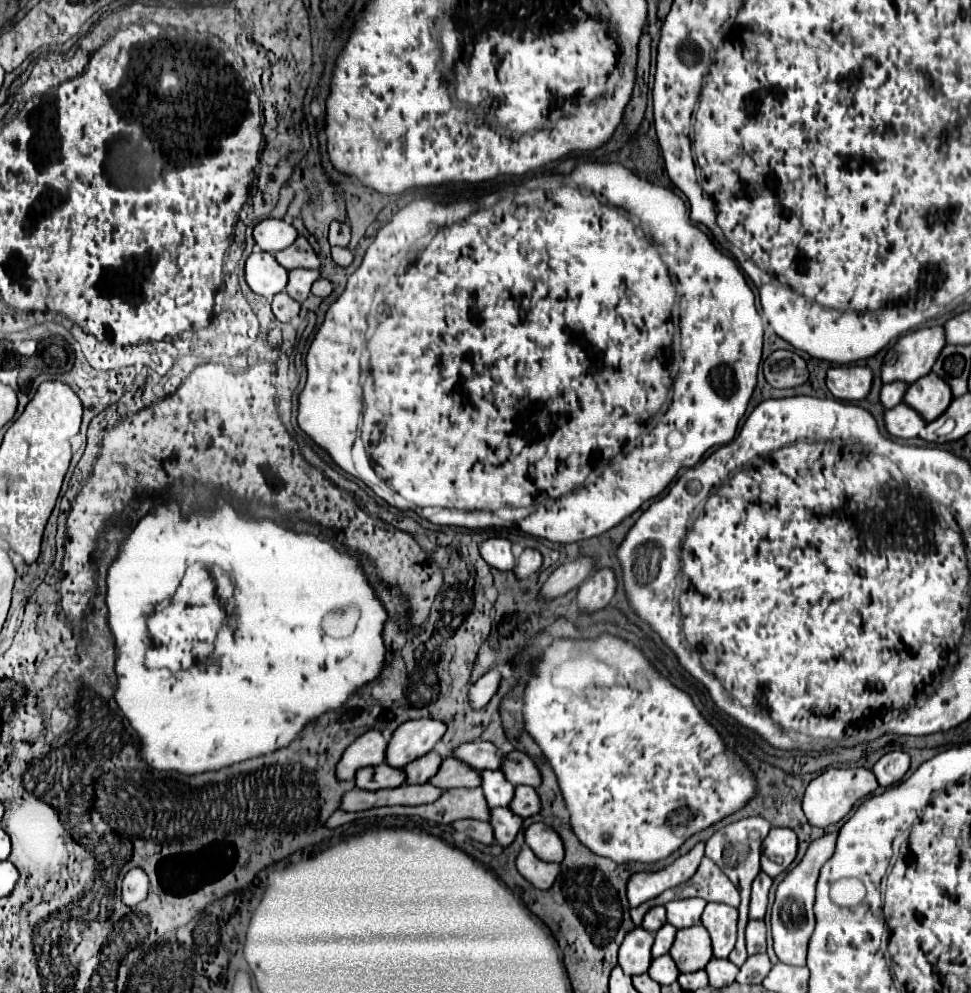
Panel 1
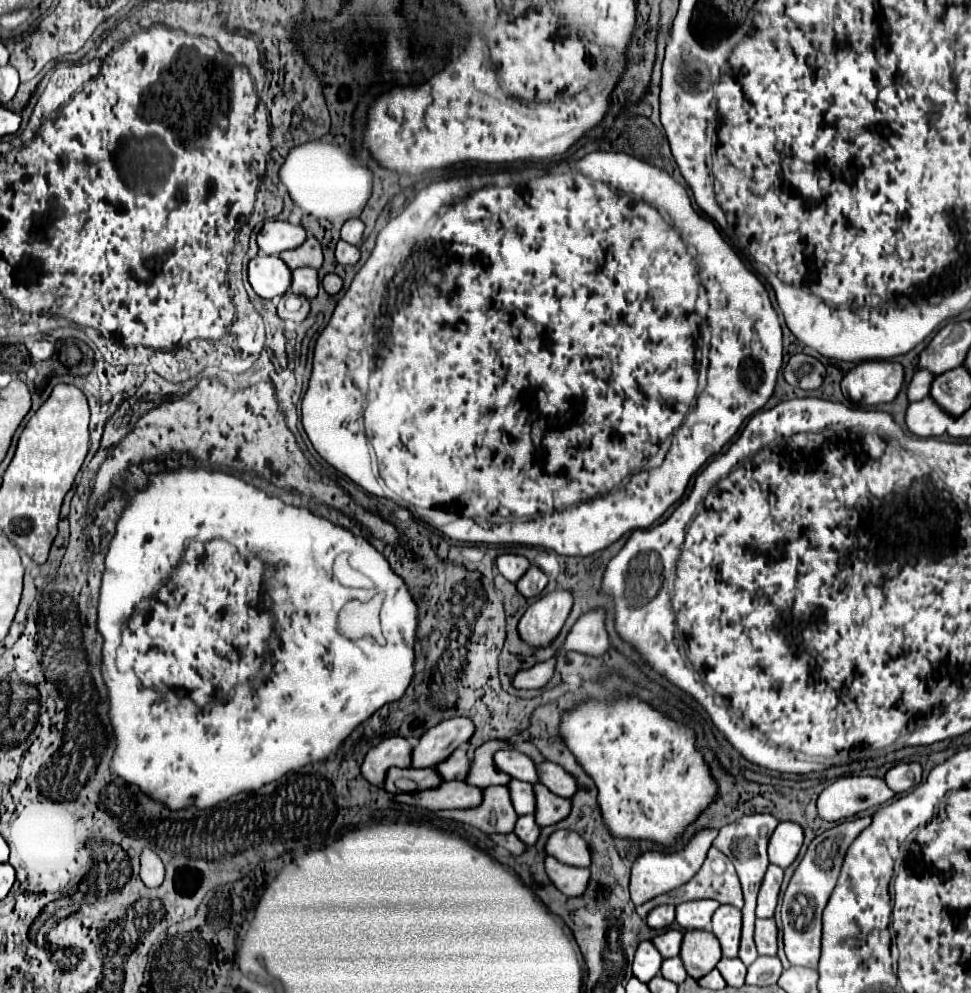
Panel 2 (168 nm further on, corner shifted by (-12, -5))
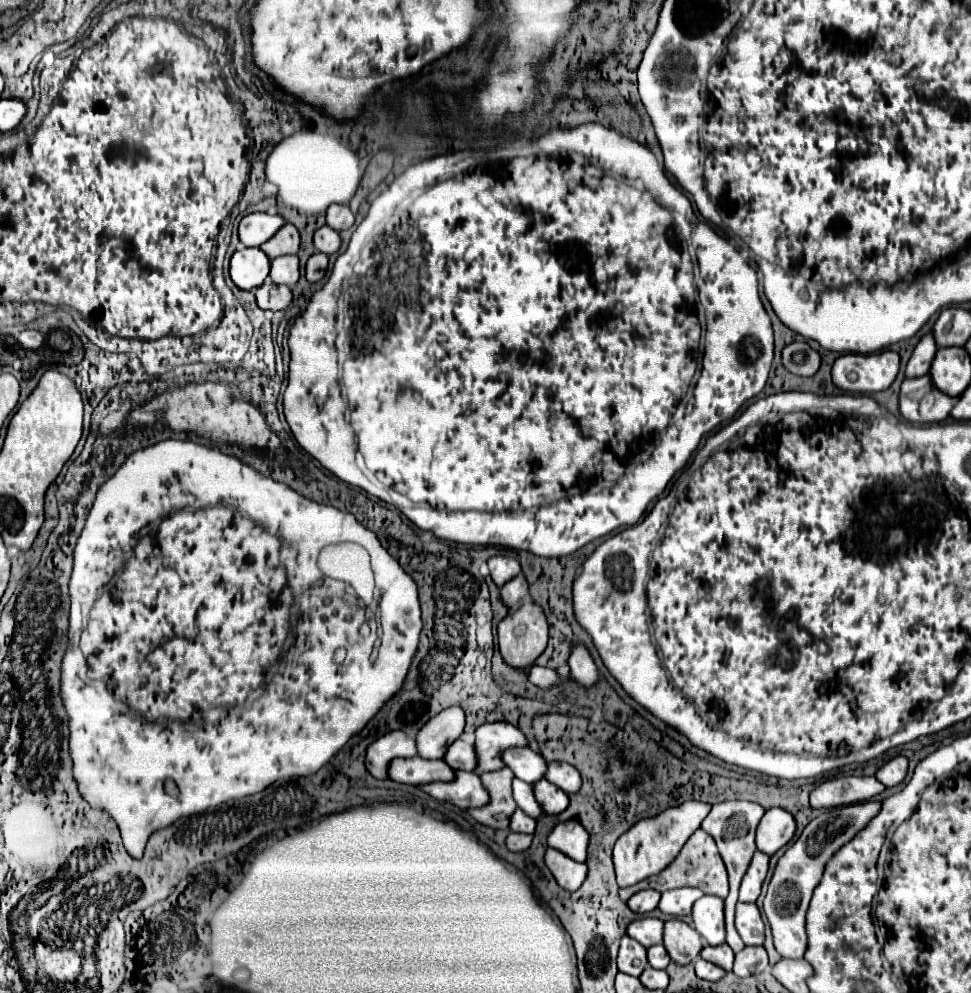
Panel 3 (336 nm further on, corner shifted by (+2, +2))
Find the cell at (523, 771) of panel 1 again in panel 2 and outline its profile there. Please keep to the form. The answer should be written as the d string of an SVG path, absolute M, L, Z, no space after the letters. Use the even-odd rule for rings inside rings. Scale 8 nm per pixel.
M544 760L542 764L536 766L536 772L538 772L538 782L550 788L554 794L562 798L570 798L574 794L576 782L574 778L570 778L570 774L566 774L566 770L562 770L562 766Z

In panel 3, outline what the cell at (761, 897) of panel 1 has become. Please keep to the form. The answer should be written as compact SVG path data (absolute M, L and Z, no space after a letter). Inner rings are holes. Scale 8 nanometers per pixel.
M762 851L754 853L754 859L752 859L752 863L742 879L742 885L740 885L740 901L756 903L762 883L768 873L768 861L770 861L770 857L766 853L762 853Z

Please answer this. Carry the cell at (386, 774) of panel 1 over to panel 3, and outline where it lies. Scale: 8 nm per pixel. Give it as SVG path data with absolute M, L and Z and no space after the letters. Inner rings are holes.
M422 757L394 759L390 763L390 779L408 785L426 785L434 781L452 781L456 771L444 761L428 761Z

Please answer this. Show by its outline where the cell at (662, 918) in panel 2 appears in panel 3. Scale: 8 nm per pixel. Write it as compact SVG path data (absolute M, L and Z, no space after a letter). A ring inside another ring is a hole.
M644 889L644 891L640 891L640 895L636 893L636 895L632 895L632 897L628 899L628 907L630 907L634 913L644 915L644 913L654 911L654 909L658 907L658 901L660 901L660 893L658 893L658 891L654 891L654 889Z

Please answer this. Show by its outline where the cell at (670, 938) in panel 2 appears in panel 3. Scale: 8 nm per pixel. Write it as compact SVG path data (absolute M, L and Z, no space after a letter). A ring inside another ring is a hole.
M642 917L642 919L636 919L628 925L626 933L636 939L640 945L644 945L646 949L652 947L652 945L658 945L662 943L662 927L664 923L660 919L652 919L652 917Z

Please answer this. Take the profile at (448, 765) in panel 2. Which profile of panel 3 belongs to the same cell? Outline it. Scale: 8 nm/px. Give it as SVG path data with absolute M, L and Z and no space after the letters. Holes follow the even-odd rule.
M458 739L456 743L452 743L452 747L448 747L448 753L444 757L444 761L456 769L456 771L474 771L478 765L478 757L476 757L476 749L470 743L464 743L462 739Z

